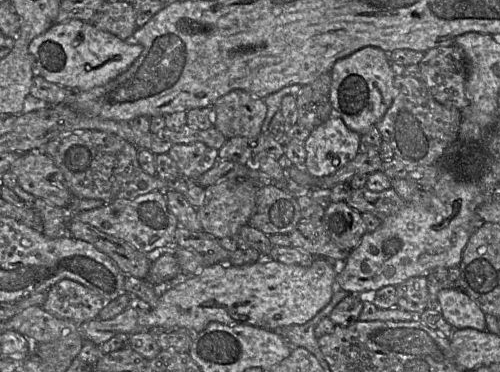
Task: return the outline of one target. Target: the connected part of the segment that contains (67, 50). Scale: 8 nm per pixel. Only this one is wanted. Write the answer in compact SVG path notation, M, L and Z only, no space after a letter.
M79 19L53 24L29 45L29 52L34 57L35 74L72 91L88 91L107 84L125 72L142 51L142 45L129 44Z

